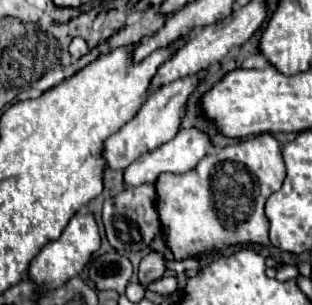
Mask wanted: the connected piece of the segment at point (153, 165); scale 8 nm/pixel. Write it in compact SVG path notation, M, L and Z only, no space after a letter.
M189 128L189 130L179 130L177 136L165 144L161 144L157 150L139 156L133 164L129 164L123 172L123 182L125 186L141 186L141 184L153 184L157 180L159 174L163 172L171 172L171 174L183 174L189 172L209 150L209 138L207 134L203 134L197 128Z

